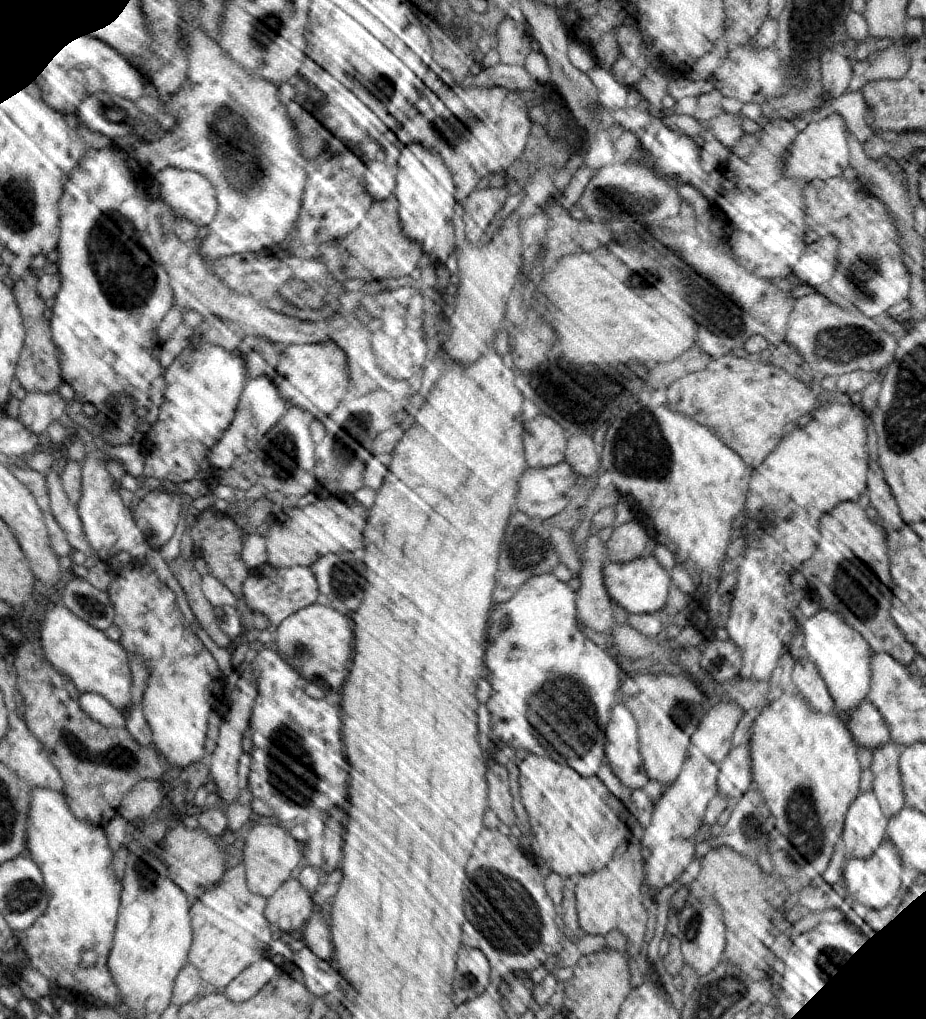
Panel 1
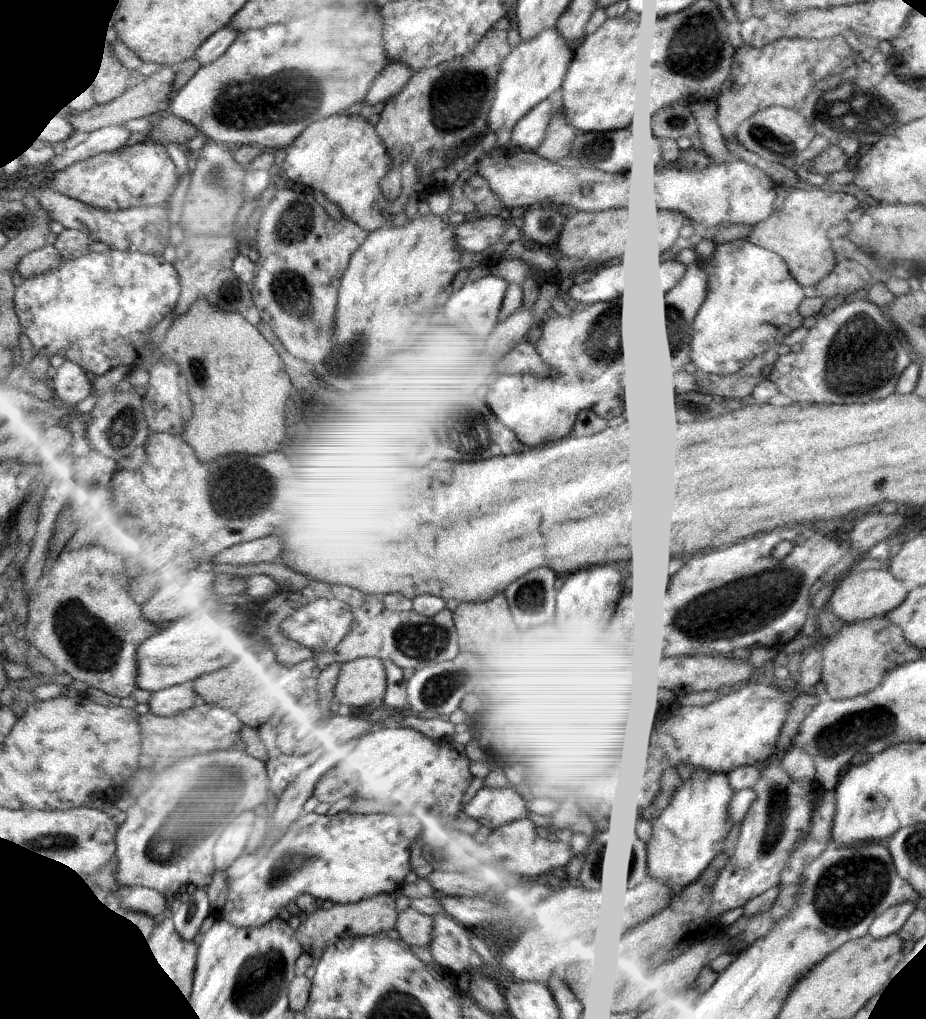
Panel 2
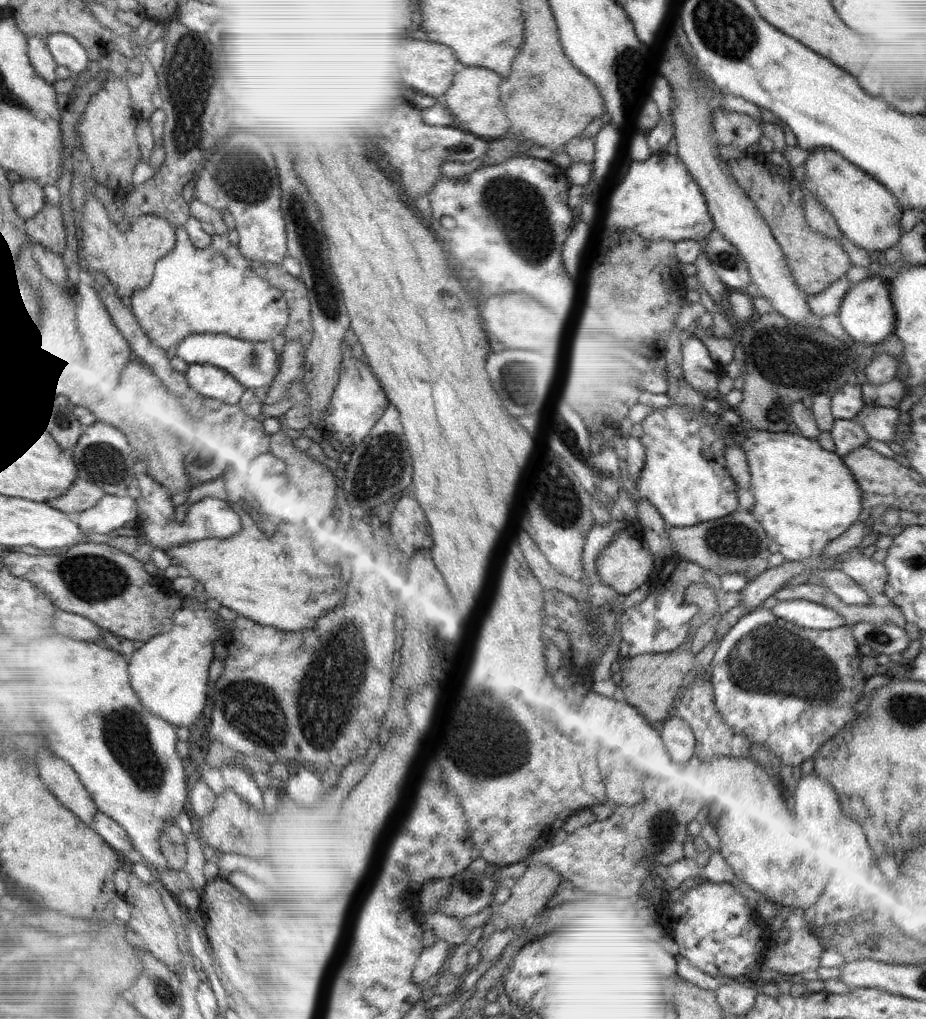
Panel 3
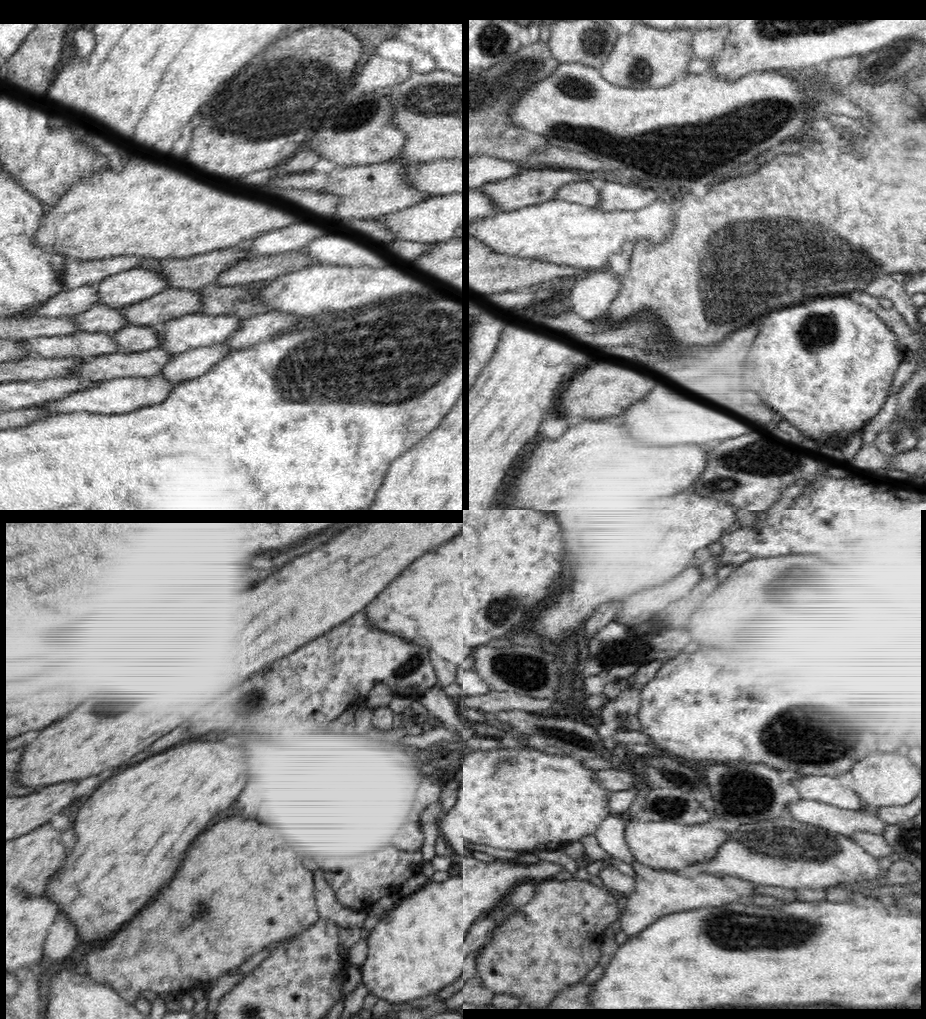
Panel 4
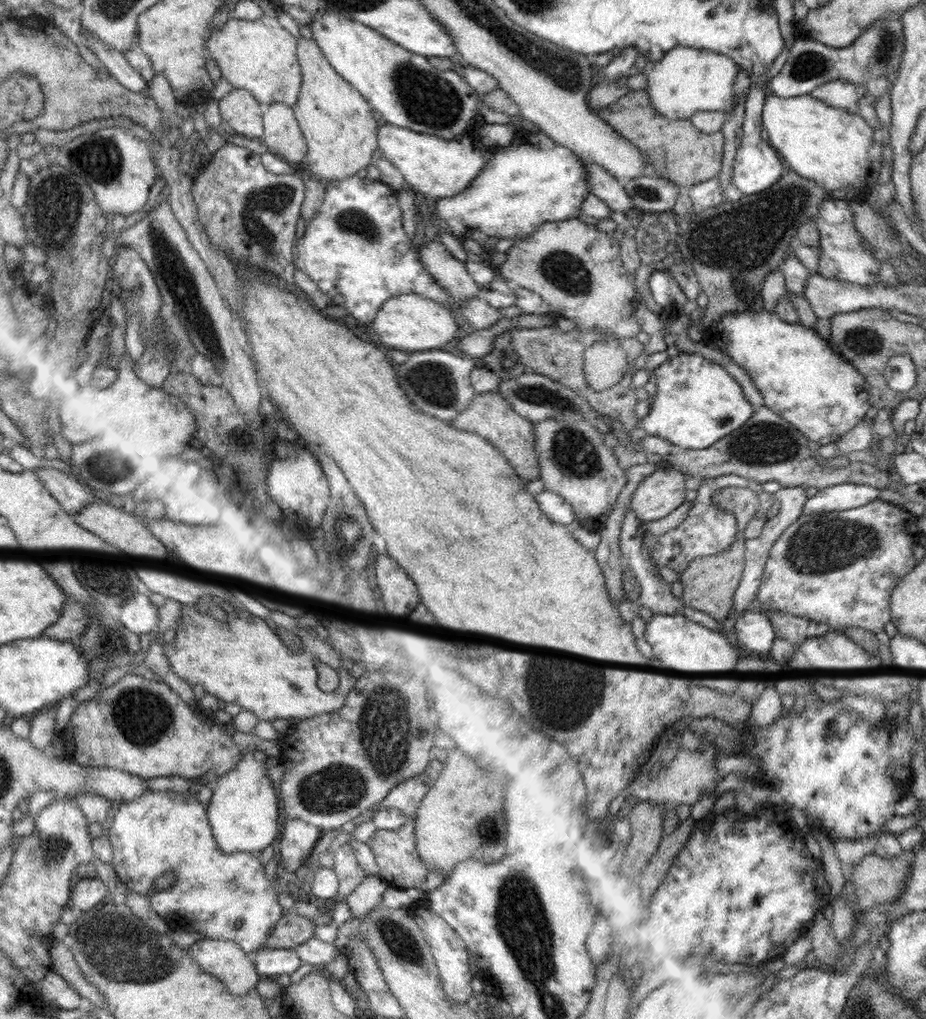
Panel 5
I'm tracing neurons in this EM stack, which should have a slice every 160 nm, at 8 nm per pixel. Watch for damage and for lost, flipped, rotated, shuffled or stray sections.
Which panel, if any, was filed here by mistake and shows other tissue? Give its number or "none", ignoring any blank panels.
4

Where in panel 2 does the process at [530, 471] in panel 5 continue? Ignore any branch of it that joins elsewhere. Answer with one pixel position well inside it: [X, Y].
[491, 629]

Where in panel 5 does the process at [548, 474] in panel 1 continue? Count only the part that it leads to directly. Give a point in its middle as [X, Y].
[399, 594]

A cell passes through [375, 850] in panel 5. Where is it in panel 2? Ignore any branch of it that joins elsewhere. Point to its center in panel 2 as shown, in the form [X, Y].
[204, 265]

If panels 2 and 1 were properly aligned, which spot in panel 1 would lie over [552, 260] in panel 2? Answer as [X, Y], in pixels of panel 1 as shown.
[664, 676]

